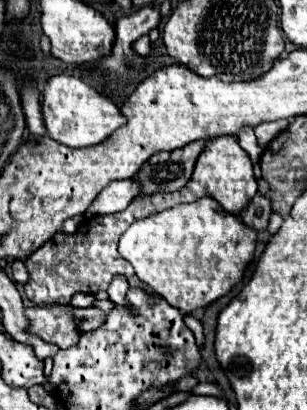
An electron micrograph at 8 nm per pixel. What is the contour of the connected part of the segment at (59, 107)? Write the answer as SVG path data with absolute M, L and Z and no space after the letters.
M68 74L52 76L50 82L46 84L42 114L44 114L48 136L68 148L86 148L86 146L100 144L114 130L126 124L126 118L120 114L120 108L108 96L96 92L80 78L74 78Z

